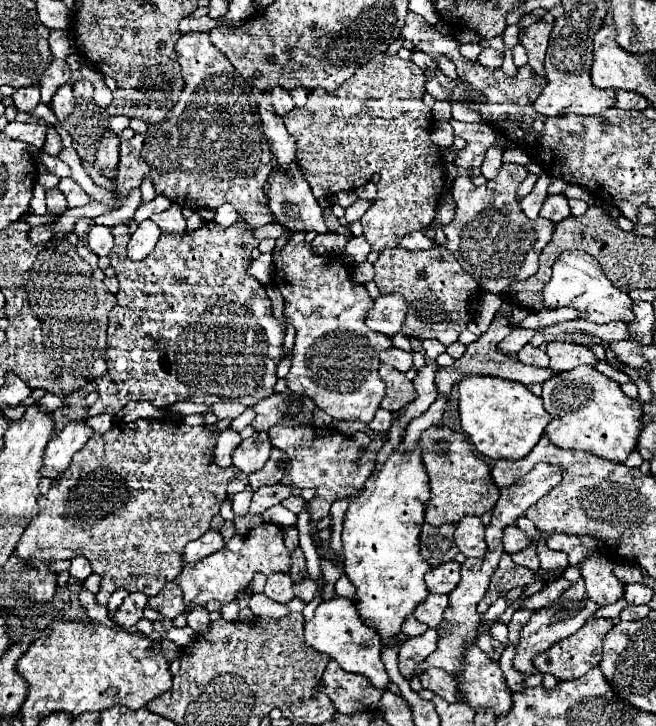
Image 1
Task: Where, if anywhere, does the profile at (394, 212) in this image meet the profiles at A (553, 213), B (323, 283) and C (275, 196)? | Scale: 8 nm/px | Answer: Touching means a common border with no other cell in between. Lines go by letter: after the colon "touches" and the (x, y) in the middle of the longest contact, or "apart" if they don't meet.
A: apart
B: apart
C: touches (307, 181)

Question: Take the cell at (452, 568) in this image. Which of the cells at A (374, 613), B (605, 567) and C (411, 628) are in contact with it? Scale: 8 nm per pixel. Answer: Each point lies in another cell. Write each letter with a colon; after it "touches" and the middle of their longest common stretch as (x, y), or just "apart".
A: touches (425, 582)
B: apart
C: apart

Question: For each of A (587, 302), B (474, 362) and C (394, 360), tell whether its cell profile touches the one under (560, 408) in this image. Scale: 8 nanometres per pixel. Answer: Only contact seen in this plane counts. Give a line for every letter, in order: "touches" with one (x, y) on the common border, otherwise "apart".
A: apart
B: touches (548, 378)
C: apart

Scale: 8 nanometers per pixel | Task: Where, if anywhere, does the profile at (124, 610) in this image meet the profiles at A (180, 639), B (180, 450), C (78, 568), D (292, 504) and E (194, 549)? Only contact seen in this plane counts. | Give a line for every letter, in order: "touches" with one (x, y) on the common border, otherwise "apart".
A: apart
B: touches (140, 592)
C: apart
D: apart
E: apart

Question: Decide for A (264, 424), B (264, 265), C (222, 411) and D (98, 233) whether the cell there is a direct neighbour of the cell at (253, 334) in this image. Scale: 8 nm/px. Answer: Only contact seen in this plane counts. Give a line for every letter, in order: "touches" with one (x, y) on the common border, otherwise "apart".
A: touches (262, 399)
B: touches (251, 277)
C: touches (231, 402)
D: touches (113, 242)

